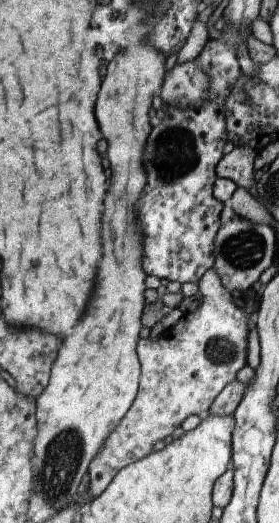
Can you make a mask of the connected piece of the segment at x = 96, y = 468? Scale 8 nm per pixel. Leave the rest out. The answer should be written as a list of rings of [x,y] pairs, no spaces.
[[[213,268],[206,271],[198,286],[203,303],[194,312],[185,312],[181,321],[158,341],[149,338],[138,341],[138,392],[129,411],[88,465],[90,497],[87,503],[101,495],[123,467],[147,457],[157,441],[168,442],[172,430],[181,427],[184,419],[207,416],[215,398],[247,366],[249,317],[259,307],[253,293],[242,293],[245,307],[239,307]]]

